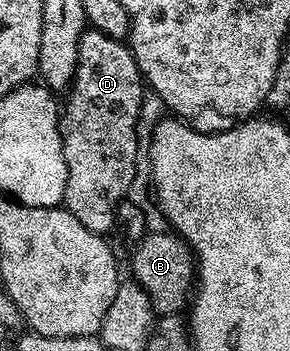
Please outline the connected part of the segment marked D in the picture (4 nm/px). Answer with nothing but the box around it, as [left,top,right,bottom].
[60,27,146,234]

